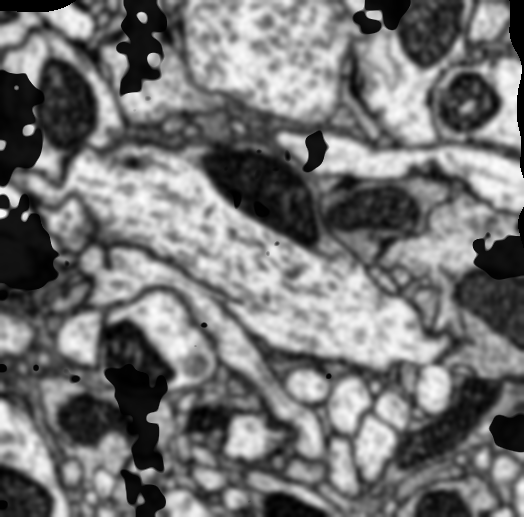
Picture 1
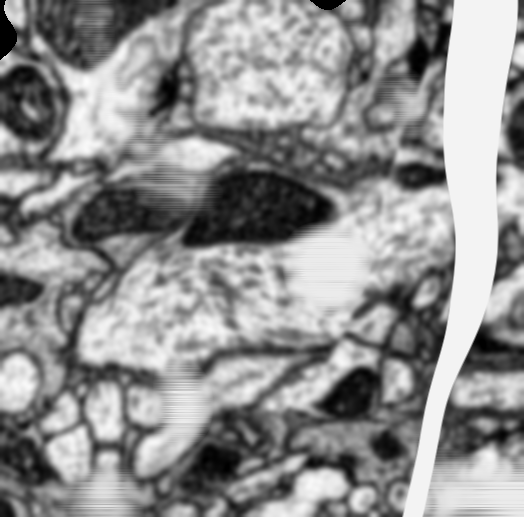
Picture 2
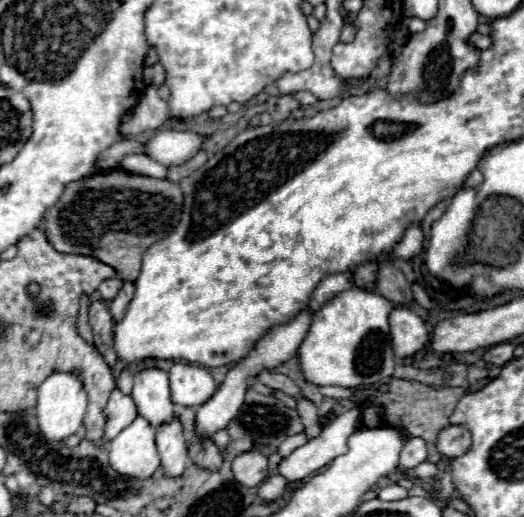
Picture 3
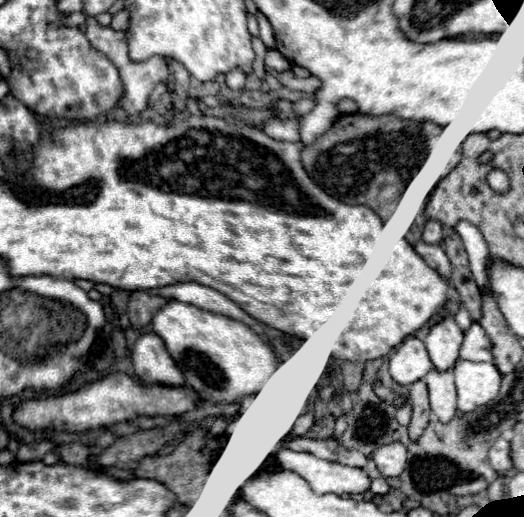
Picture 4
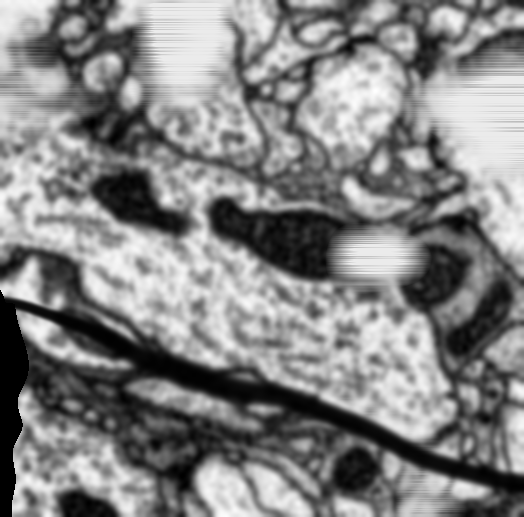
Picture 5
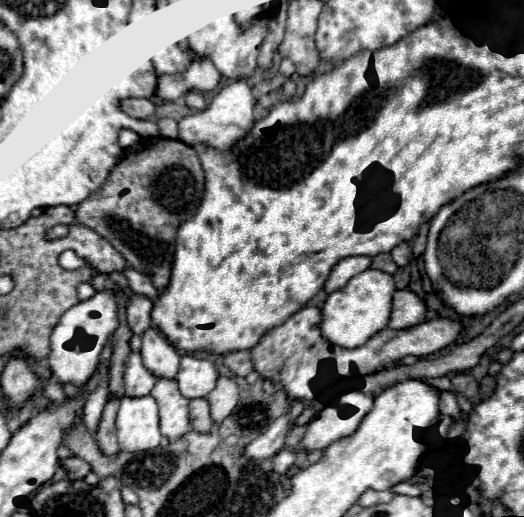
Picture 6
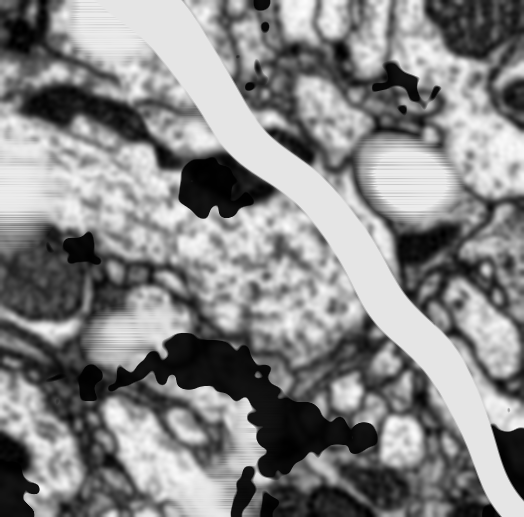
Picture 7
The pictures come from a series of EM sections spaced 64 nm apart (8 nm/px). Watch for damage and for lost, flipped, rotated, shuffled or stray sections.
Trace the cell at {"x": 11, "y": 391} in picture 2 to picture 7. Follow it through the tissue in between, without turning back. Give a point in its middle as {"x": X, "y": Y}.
{"x": 496, "y": 340}

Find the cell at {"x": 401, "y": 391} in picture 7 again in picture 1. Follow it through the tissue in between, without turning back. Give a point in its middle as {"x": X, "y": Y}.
{"x": 389, "y": 405}

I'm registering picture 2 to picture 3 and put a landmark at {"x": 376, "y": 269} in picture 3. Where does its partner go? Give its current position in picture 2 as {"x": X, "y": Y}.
{"x": 386, "y": 320}

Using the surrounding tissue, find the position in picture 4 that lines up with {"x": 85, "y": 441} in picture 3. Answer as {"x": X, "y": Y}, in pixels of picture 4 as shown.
{"x": 521, "y": 353}

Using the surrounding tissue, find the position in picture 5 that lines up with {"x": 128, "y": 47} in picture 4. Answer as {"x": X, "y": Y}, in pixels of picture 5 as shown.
{"x": 276, "y": 123}

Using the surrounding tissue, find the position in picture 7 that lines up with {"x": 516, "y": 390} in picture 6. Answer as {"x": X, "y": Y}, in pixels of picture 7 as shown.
{"x": 30, "y": 408}

